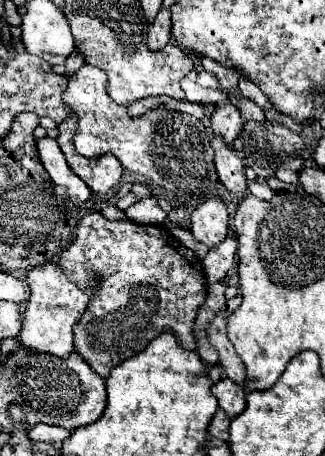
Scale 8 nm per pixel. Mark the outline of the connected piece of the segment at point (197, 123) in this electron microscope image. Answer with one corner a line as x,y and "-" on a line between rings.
84,63
76,77
70,79
68,89
64,91
64,103
78,115
74,145
80,155
88,159
96,159
106,153
118,157
124,169
144,175
154,185
164,187
178,199
178,203
188,203
190,211
194,211
200,201
216,195
218,175
214,155
206,153
212,151
212,147
208,131
200,119
180,111
168,111
164,105
158,105
140,119
132,119
124,105
116,105
108,97
104,71
88,63

